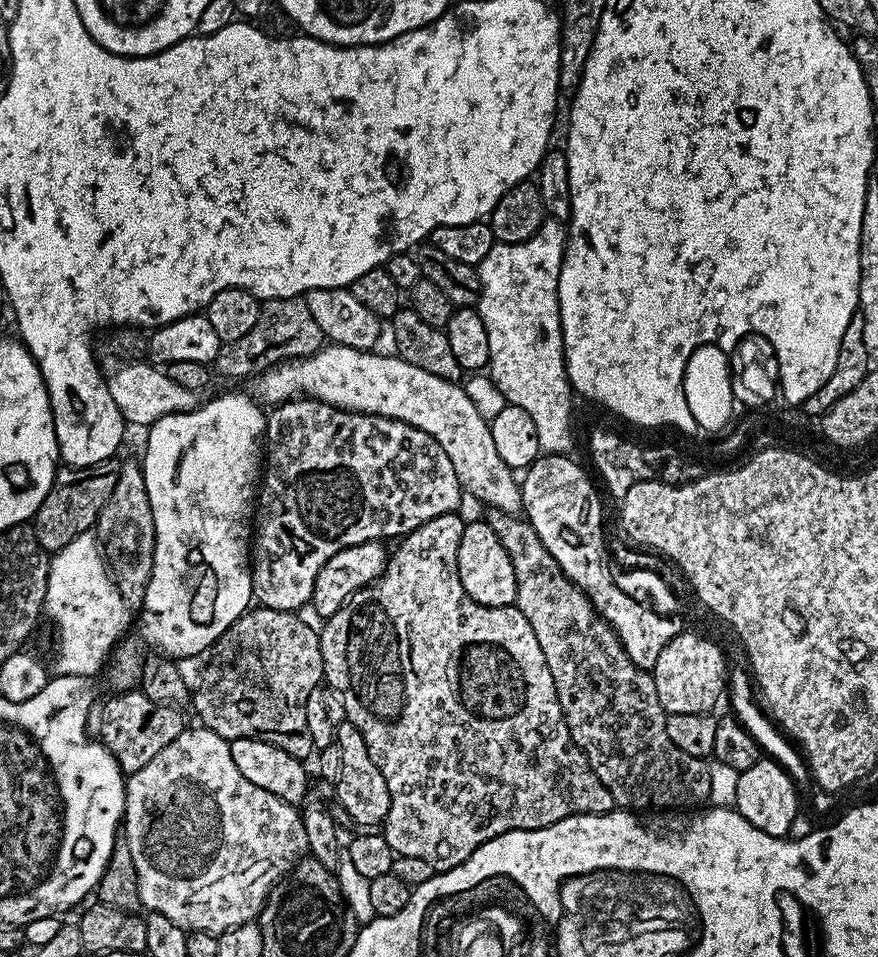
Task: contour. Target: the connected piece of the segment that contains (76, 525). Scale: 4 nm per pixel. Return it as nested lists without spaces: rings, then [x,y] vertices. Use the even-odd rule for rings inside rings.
[[[103,460],[85,468],[57,467],[50,490],[46,498],[42,498],[40,509],[31,521],[38,542],[44,547],[45,552],[54,554],[62,550],[62,546],[74,542],[78,534],[93,531],[102,506],[106,506],[110,494],[114,494],[119,473],[119,467],[112,460]]]

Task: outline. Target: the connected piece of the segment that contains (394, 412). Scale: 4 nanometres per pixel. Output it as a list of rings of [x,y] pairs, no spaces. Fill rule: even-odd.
[[[329,343],[305,360],[289,360],[260,373],[254,380],[255,399],[261,405],[275,406],[283,404],[285,400],[295,400],[305,396],[321,400],[323,404],[333,404],[335,408],[342,408],[346,412],[366,412],[370,416],[389,416],[391,420],[401,420],[403,424],[409,424],[430,434],[430,438],[434,438],[438,446],[446,450],[446,458],[450,458],[450,463],[454,465],[454,474],[458,474],[458,482],[467,495],[469,492],[474,499],[481,500],[488,508],[497,508],[511,516],[517,515],[525,507],[520,493],[521,481],[517,473],[498,456],[491,434],[491,423],[478,414],[474,403],[467,397],[466,388],[446,378],[438,378],[438,374],[418,370],[418,366],[410,366],[410,362],[401,360],[395,354],[379,356],[378,353],[379,351],[376,350],[363,352],[354,350],[350,346]]]

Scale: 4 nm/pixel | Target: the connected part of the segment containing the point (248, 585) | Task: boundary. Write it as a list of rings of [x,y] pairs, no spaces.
[[[228,392],[225,396],[216,396],[213,400],[208,400],[201,403],[199,406],[190,409],[188,412],[175,412],[166,418],[158,418],[158,422],[154,422],[147,429],[148,441],[144,444],[144,460],[142,459],[142,467],[144,469],[144,477],[146,478],[146,494],[150,498],[150,510],[154,514],[154,530],[156,531],[156,545],[154,546],[154,566],[152,573],[148,579],[146,586],[146,594],[144,595],[144,603],[138,609],[140,615],[140,636],[152,648],[157,648],[157,653],[163,654],[168,658],[181,658],[180,656],[196,656],[207,653],[212,645],[216,643],[216,639],[224,633],[229,626],[240,617],[243,612],[247,612],[250,605],[253,603],[254,597],[252,595],[252,574],[250,571],[250,541],[254,536],[254,501],[258,496],[258,485],[262,479],[262,441],[266,436],[266,412],[263,407],[251,395],[243,396],[240,392]]]

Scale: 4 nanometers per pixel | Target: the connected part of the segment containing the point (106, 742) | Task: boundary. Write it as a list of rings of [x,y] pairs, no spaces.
[[[139,691],[112,694],[102,703],[102,730],[99,743],[107,748],[108,753],[118,762],[121,772],[131,774],[142,770],[158,750],[166,750],[178,734],[186,727],[184,716],[179,707],[170,704],[156,704],[148,700]]]

